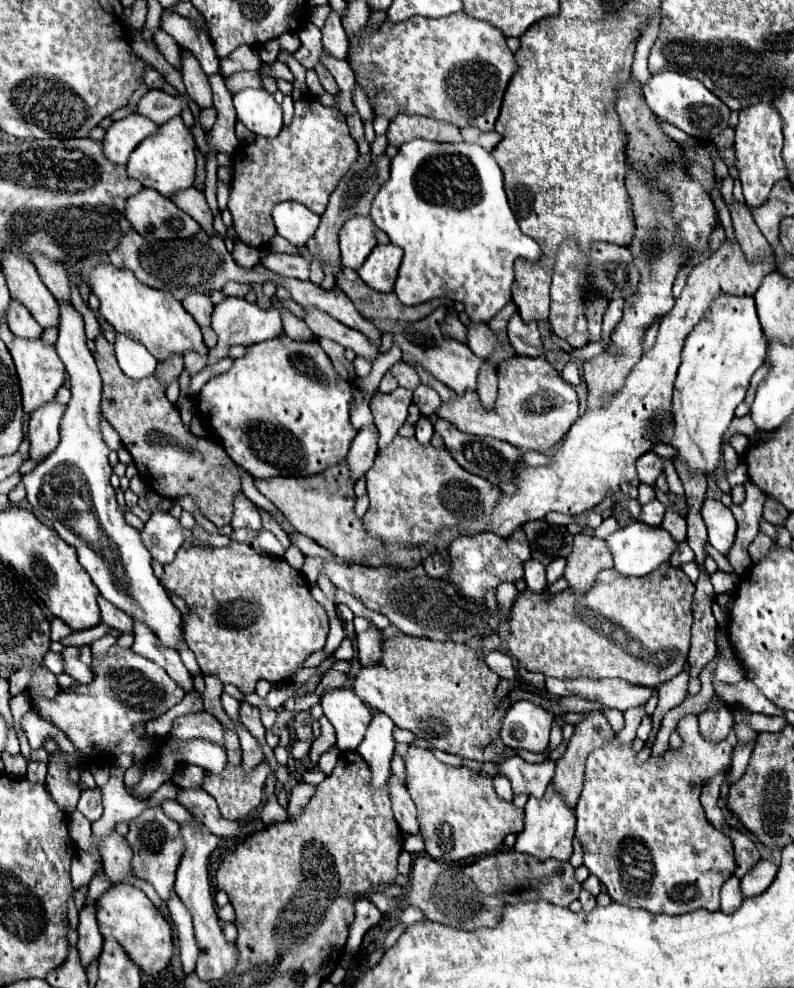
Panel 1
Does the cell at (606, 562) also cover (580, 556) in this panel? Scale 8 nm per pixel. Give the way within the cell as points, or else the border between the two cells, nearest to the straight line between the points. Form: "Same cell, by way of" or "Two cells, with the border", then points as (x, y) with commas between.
Same cell, by way of (593, 560)

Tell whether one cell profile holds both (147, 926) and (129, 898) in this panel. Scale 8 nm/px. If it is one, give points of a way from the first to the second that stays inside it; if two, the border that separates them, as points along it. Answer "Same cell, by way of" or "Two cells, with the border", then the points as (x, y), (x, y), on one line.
Same cell, by way of (141, 912)

